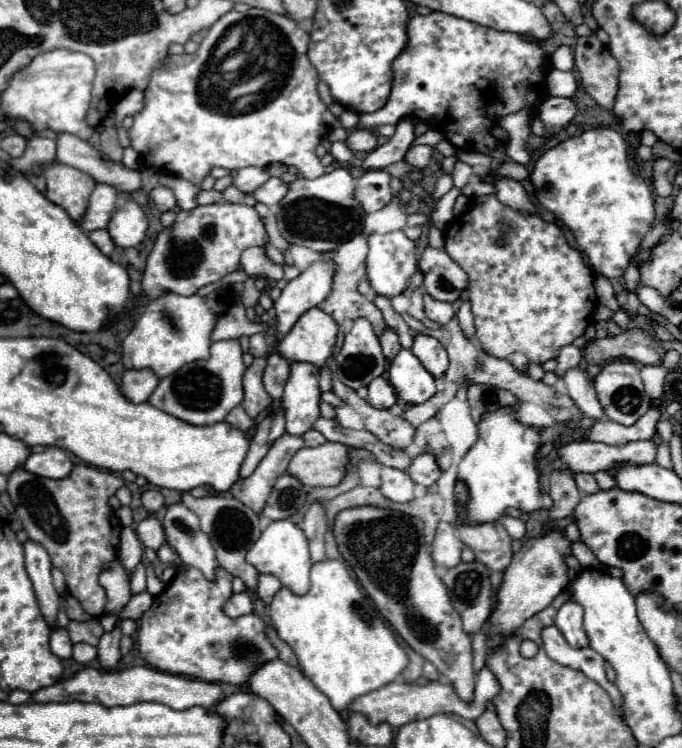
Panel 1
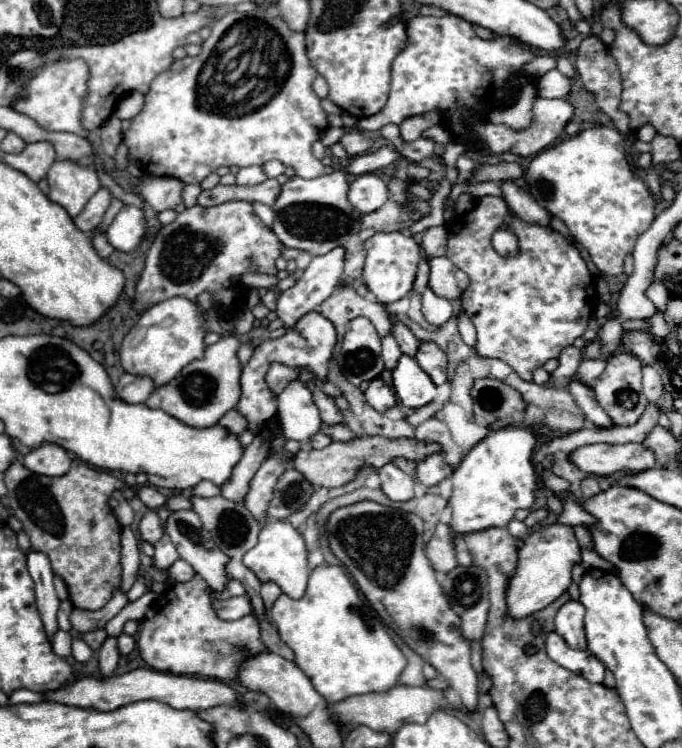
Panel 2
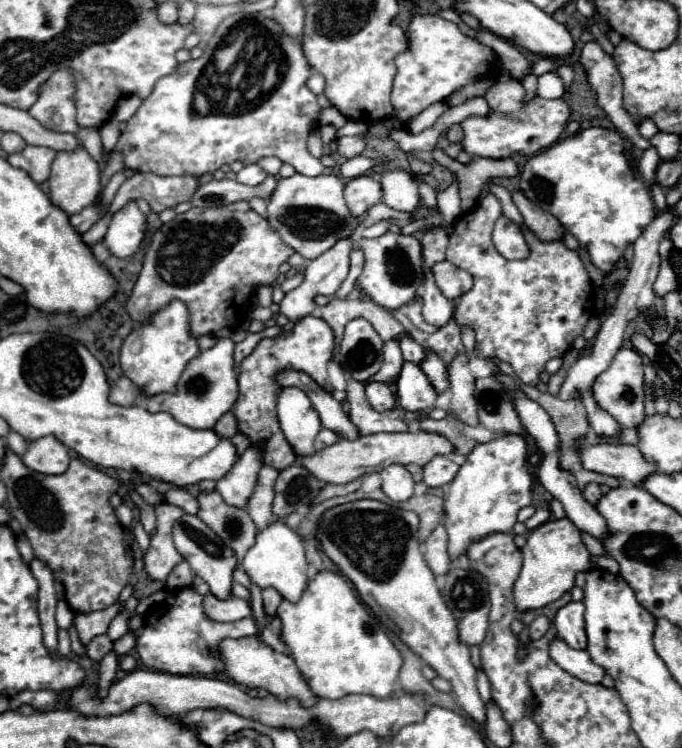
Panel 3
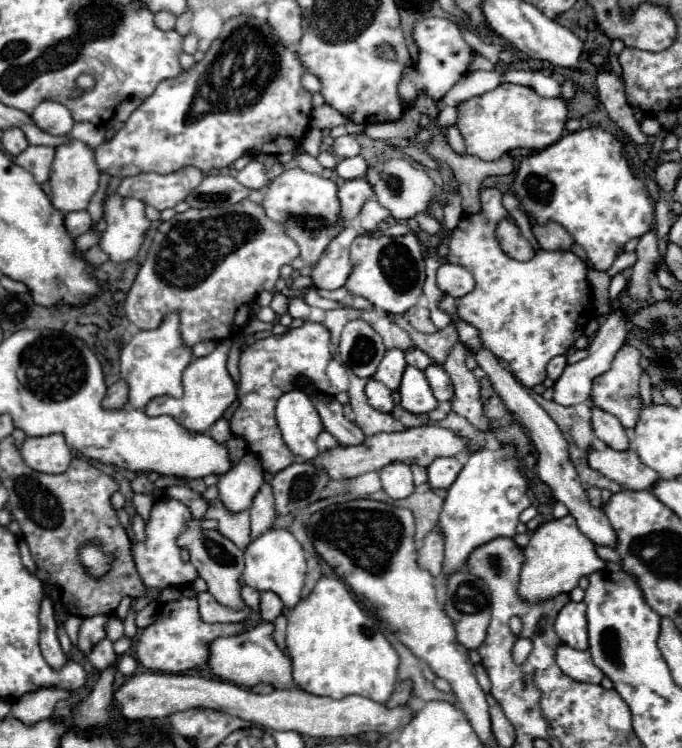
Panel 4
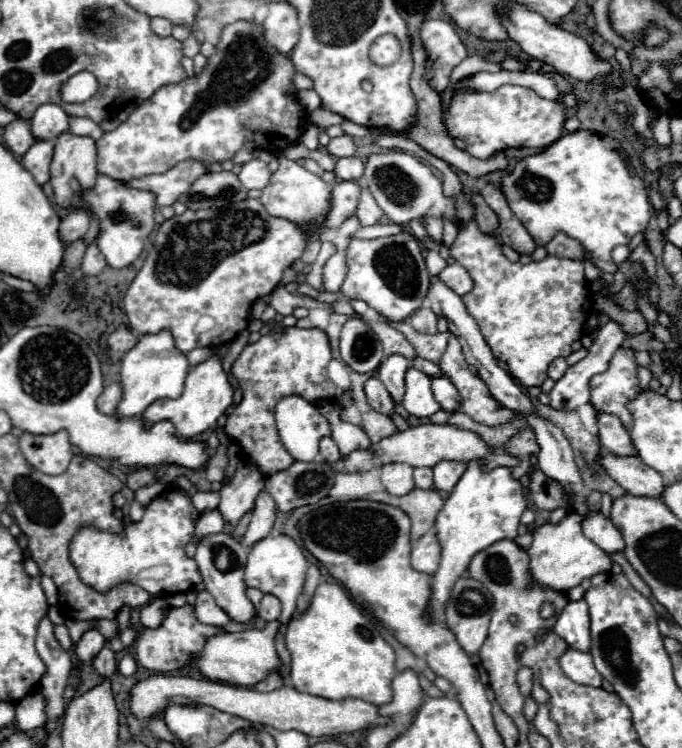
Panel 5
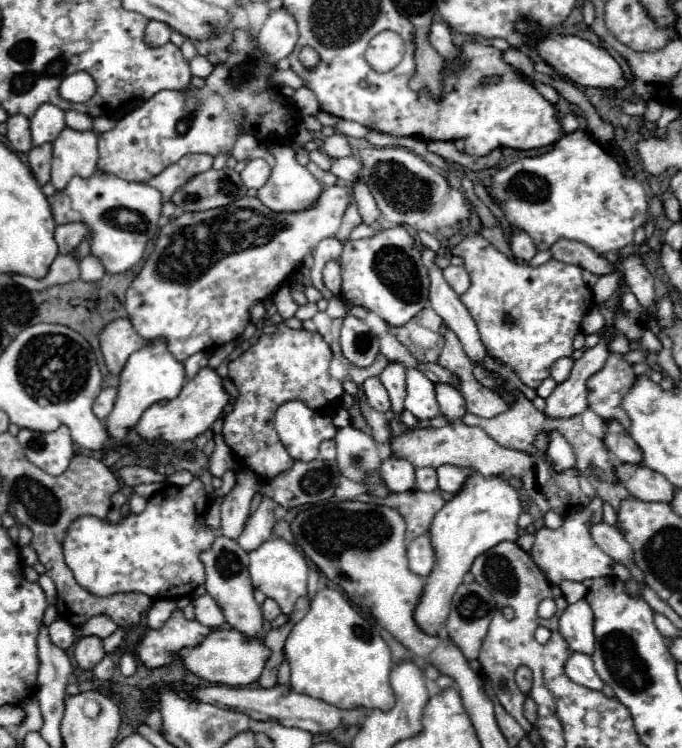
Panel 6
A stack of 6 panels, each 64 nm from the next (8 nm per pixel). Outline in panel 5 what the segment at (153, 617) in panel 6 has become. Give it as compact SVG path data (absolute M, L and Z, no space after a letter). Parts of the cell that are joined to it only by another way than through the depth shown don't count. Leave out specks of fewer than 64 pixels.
M152 598L152 600L140 610L140 624L142 624L144 628L156 628L156 626L162 622L166 610L168 610L168 604L164 602L164 598Z

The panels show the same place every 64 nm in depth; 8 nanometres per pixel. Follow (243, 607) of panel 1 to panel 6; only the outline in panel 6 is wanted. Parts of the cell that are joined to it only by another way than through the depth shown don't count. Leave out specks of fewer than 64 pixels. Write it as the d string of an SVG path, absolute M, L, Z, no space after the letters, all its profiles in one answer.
M202 594L194 600L194 606L196 606L196 620L208 628L220 628L226 624L224 620L224 614L220 612L218 604L212 600L212 596L208 594Z

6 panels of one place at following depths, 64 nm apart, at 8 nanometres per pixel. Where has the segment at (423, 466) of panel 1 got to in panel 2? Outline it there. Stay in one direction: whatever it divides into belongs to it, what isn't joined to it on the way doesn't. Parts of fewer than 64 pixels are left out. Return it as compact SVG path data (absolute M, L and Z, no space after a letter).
M432 454L420 462L416 462L416 480L424 486L434 486L440 480L444 480L452 468L442 460L440 454Z

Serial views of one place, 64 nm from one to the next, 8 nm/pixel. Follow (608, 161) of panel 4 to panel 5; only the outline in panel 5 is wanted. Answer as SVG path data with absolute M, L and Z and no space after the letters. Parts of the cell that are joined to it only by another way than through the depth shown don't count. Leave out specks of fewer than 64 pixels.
M576 130L572 134L564 134L544 152L536 156L528 156L514 166L512 174L508 174L502 180L502 192L512 212L528 228L536 244L544 246L558 230L564 230L568 236L572 236L584 246L592 262L602 272L610 272L610 274L616 272L612 250L618 244L628 244L634 234L644 232L652 218L652 208L650 208L644 182L638 176L632 176L628 172L626 162L622 160L618 150L620 150L620 144L606 134L598 134L590 130Z

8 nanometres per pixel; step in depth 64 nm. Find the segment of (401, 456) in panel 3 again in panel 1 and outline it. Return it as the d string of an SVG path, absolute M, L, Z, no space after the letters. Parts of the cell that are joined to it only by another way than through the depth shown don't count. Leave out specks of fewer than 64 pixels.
M326 442L316 448L302 448L294 454L288 474L296 476L304 486L336 486L344 478L348 446L340 442Z

